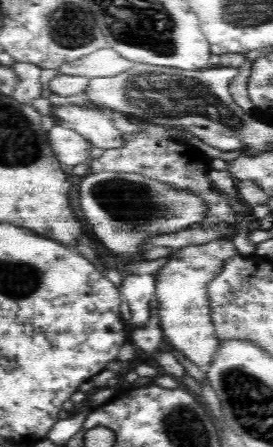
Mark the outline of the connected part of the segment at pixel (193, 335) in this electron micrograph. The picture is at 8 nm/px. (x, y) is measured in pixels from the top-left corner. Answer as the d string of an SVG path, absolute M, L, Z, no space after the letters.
M232 236L209 241L207 244L187 245L183 248L173 249L172 259L165 263L155 275L155 297L161 303L160 320L164 338L170 342L175 351L182 353L198 366L208 365L217 356L221 342L215 339L216 332L214 331L214 322L210 317L211 304L206 297L206 285L222 270L222 265L235 254L238 254L238 249L234 246Z

